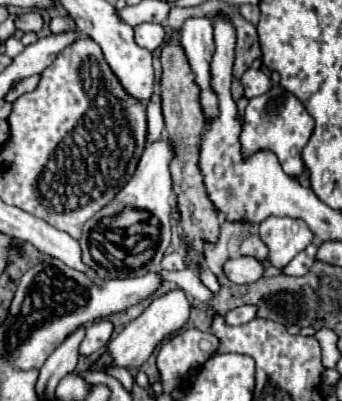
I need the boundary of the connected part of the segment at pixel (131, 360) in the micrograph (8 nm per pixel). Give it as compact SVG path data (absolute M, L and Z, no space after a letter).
M170 291L164 297L158 297L150 303L150 307L134 321L130 321L110 343L108 343L108 353L110 353L110 367L124 367L124 369L138 369L154 351L156 345L166 335L172 335L180 327L186 325L190 317L190 301L184 291Z

